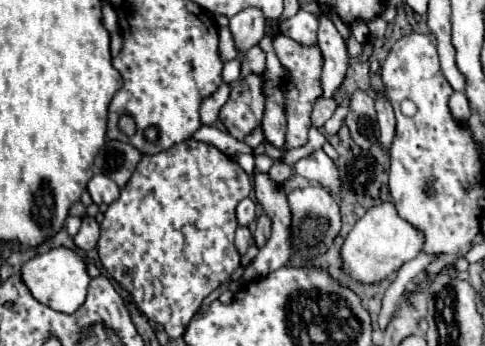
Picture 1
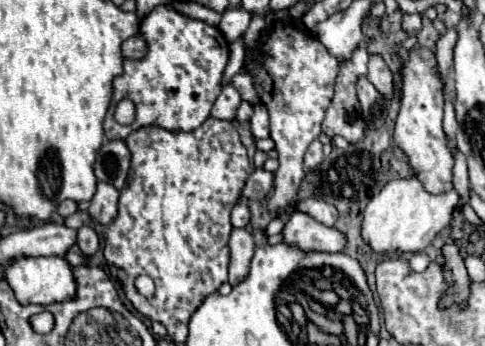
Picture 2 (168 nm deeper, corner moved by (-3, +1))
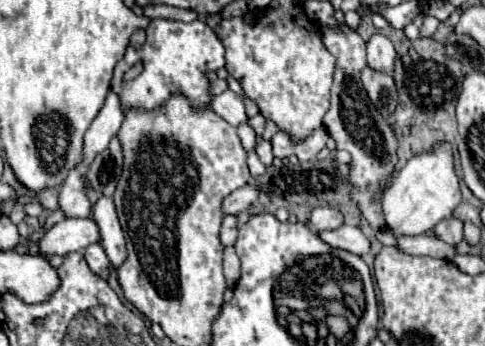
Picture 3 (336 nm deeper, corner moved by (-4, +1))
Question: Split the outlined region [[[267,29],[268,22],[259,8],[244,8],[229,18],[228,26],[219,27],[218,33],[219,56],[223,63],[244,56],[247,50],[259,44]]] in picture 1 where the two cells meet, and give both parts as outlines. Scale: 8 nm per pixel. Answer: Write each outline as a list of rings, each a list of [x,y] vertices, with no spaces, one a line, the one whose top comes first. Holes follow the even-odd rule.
[[[249,7],[229,18],[228,27],[233,33],[235,47],[239,50],[241,58],[247,50],[258,45],[259,40],[265,36],[268,22],[265,21],[263,11]]]
[[[228,26],[219,27],[219,56],[223,63],[240,58],[239,50],[235,47],[233,33]]]

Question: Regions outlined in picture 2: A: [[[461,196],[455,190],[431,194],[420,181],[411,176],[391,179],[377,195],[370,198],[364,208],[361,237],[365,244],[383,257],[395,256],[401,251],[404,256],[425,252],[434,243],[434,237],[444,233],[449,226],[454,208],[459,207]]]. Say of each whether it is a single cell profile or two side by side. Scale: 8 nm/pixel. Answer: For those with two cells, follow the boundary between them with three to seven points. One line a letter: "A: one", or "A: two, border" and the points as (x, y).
A: one

